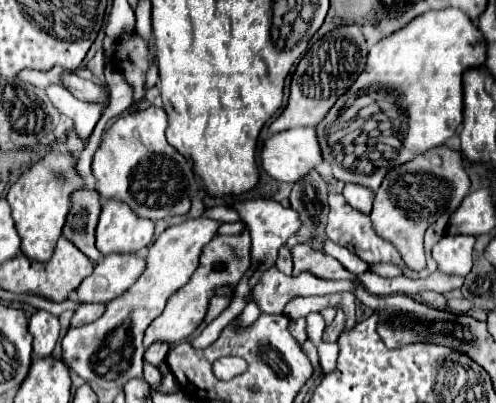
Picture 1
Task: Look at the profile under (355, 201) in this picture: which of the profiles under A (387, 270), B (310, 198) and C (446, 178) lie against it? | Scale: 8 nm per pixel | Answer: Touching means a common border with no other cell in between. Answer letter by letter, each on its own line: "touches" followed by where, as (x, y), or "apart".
A: apart
B: apart
C: touches (372, 203)

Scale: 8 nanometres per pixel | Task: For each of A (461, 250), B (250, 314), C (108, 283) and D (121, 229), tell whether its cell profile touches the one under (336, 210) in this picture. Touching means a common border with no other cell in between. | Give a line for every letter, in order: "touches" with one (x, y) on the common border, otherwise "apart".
A: touches (432, 255)
B: apart
C: apart
D: apart

